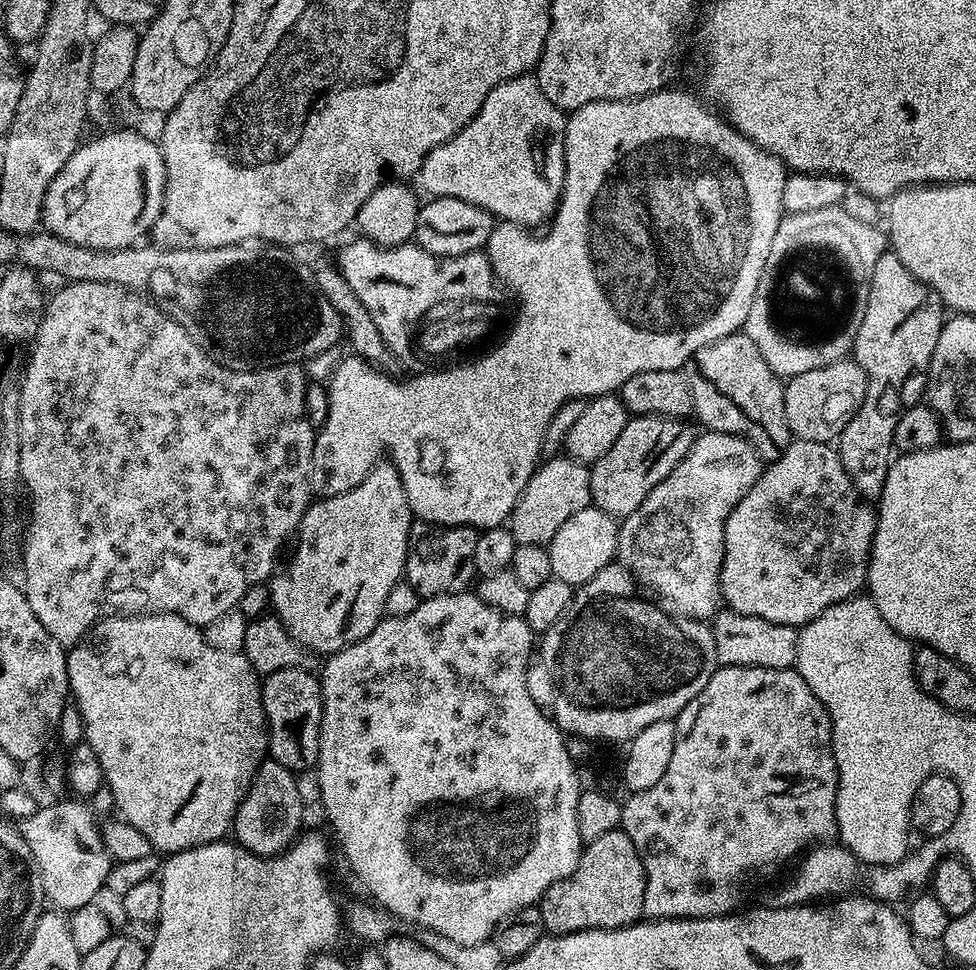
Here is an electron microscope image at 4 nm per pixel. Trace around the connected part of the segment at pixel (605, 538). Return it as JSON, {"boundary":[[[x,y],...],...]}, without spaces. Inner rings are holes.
{"boundary":[[[589,506],[578,510],[562,526],[558,526],[558,534],[547,544],[550,554],[550,566],[555,579],[570,582],[573,586],[593,583],[601,570],[617,559],[618,520],[606,514],[601,508]]]}

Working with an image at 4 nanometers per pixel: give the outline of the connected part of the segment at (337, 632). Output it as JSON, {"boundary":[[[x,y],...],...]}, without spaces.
{"boundary":[[[390,462],[375,464],[358,486],[337,496],[326,496],[309,503],[306,514],[300,520],[300,545],[292,556],[292,565],[270,584],[271,611],[301,649],[308,651],[309,648],[312,652],[323,654],[340,652],[366,638],[366,634],[385,619],[386,598],[390,598],[390,590],[401,583],[404,574],[408,535],[413,523],[402,478]]]}

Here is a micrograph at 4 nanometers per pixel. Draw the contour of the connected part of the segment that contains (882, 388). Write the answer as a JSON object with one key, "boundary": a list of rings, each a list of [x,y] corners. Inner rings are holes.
{"boundary":[[[885,250],[870,269],[870,290],[866,298],[866,314],[862,314],[862,326],[858,326],[858,334],[854,345],[854,358],[862,370],[868,375],[866,398],[862,406],[846,422],[846,426],[838,437],[840,461],[850,474],[850,482],[860,491],[861,496],[869,502],[879,501],[882,490],[886,486],[886,474],[894,459],[894,426],[898,426],[898,418],[907,408],[925,399],[928,386],[930,358],[934,358],[934,346],[938,346],[938,334],[946,319],[944,303],[938,298],[934,289],[926,287],[921,280],[914,278],[906,266],[902,266],[895,252]]]}

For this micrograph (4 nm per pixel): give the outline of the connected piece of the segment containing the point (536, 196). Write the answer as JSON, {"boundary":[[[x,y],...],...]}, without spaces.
{"boundary":[[[535,75],[510,78],[494,86],[494,90],[486,94],[482,110],[478,110],[475,118],[462,131],[454,134],[454,138],[438,146],[424,159],[418,181],[429,192],[429,197],[449,196],[470,202],[474,206],[485,208],[497,221],[519,224],[529,230],[535,229],[535,224],[547,225],[564,192],[567,125],[568,116],[564,109],[554,106],[554,102],[550,102],[550,98],[542,94]]]}

